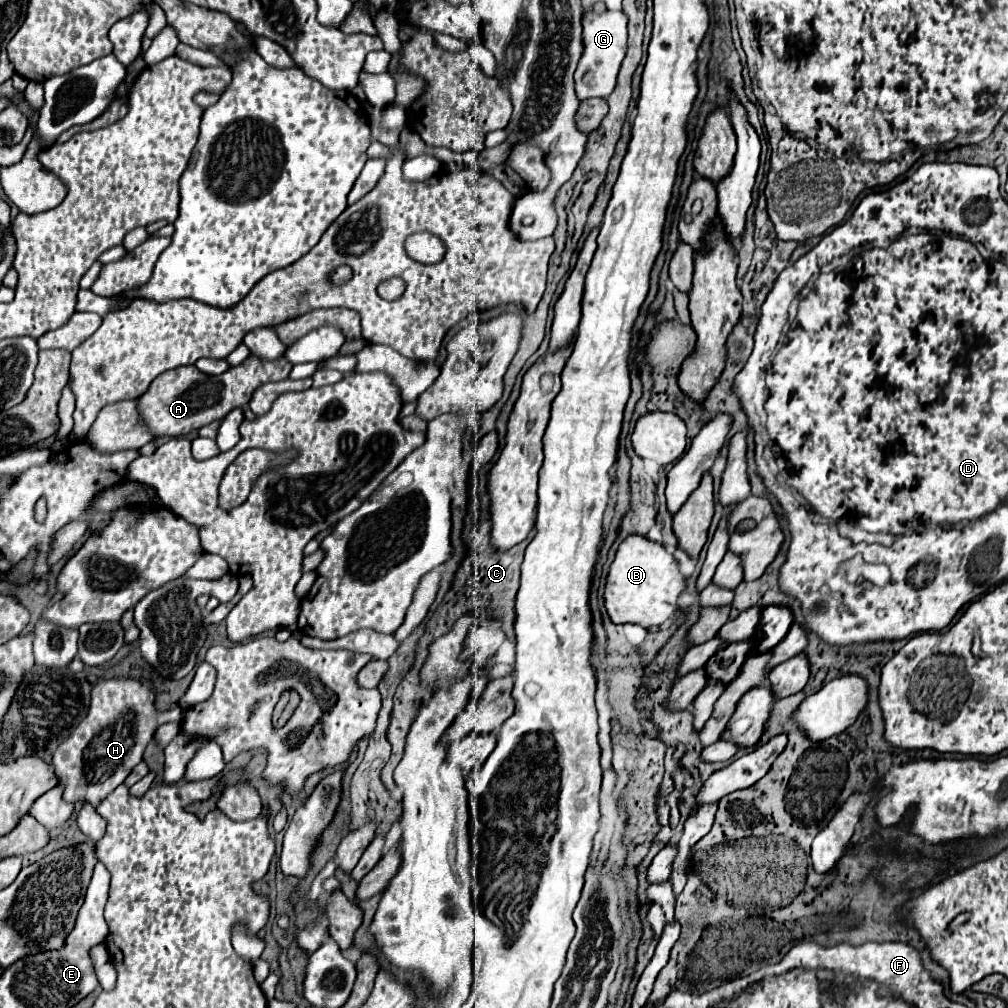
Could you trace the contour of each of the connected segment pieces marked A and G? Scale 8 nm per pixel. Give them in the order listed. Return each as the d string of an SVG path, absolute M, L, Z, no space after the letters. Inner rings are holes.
M249 355L241 365L231 367L229 371L221 375L205 375L195 365L177 367L153 379L147 393L139 397L139 409L141 409L143 421L151 427L151 431L157 437L187 435L193 429L201 429L203 425L221 421L229 411L249 403L249 397L253 395L257 385L287 379L291 369L293 369L293 363L287 361L285 355L273 361L261 359L257 355Z
M603 11L601 15L597 15L597 13L585 13L583 15L583 55L581 55L581 59L579 59L579 65L577 65L577 71L575 71L575 93L577 93L577 97L579 99L591 99L591 97L609 97L611 93L613 93L613 89L615 89L615 85L617 85L617 73L619 73L619 67L621 67L621 61L623 61L623 57L625 57L625 49L627 49L627 15L623 13L623 11Z

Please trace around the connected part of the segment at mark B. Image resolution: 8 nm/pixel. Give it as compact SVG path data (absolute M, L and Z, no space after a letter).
M631 535L619 545L615 561L611 563L605 587L605 607L613 623L637 623L645 629L661 627L665 621L673 619L677 599L683 589L685 579L675 557L667 553L663 545L639 535Z

